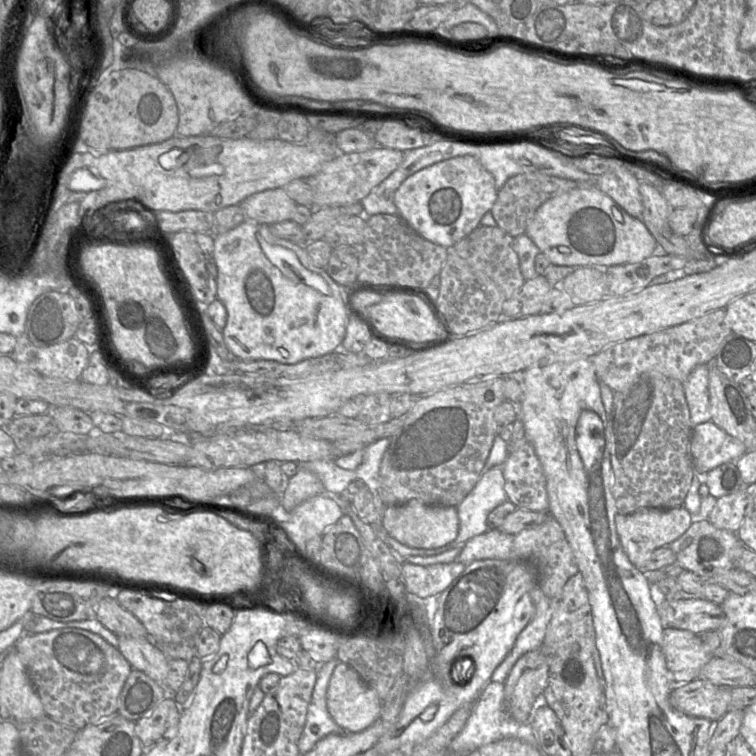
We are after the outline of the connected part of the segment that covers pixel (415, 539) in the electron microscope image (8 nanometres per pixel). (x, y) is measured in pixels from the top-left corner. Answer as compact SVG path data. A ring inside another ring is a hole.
M419 500L387 505L382 516L382 525L391 537L401 544L419 549L435 549L445 546L456 539L459 531L456 507L426 505Z

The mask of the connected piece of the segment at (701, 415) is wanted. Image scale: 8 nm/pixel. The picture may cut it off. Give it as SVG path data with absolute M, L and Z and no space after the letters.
M709 364L698 365L683 382L693 427L711 421L708 386Z

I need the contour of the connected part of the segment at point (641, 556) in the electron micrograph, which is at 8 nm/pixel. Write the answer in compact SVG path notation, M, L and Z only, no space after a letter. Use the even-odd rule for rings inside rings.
M683 506L671 509L640 509L632 514L617 514L615 517L616 531L624 552L630 562L639 570L653 552L663 546L669 546L682 536L692 524L692 515Z

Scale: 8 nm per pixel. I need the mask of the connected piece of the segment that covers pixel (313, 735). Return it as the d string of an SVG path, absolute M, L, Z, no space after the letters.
M334 658L324 664L316 665L317 680L308 706L305 726L298 742L301 755L312 750L320 740L328 735L350 733L337 725L327 708L329 681L338 663L338 659Z

